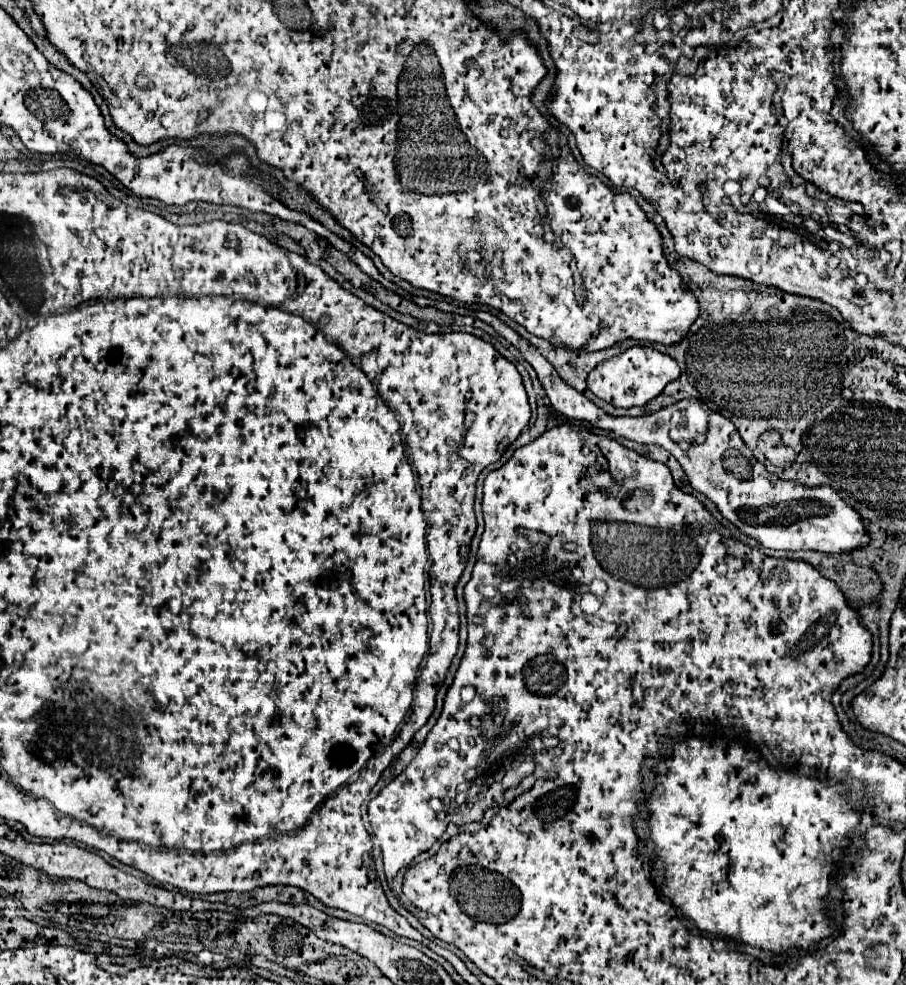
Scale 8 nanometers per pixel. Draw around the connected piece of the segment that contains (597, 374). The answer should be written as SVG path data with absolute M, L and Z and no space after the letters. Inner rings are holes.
M633 346L627 352L607 362L601 362L595 370L591 370L587 386L601 400L617 408L631 408L631 406L645 406L649 400L659 396L669 382L679 378L679 374L681 370L671 356L661 354L659 350L649 346Z

